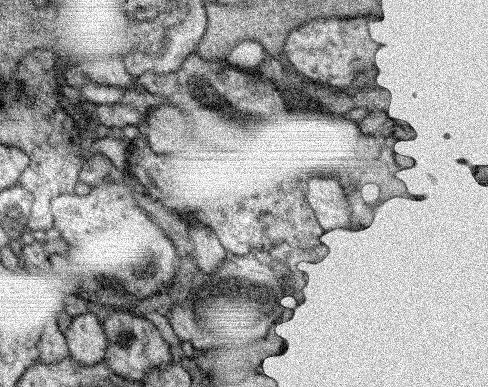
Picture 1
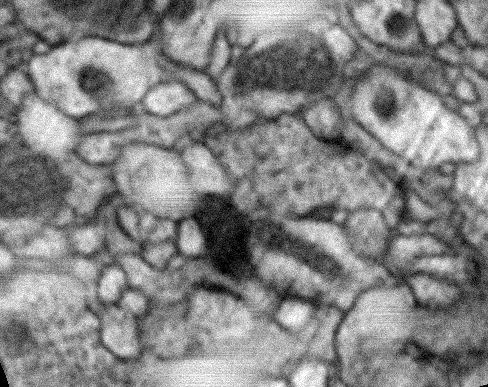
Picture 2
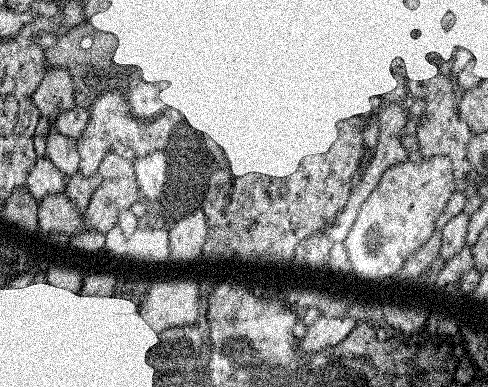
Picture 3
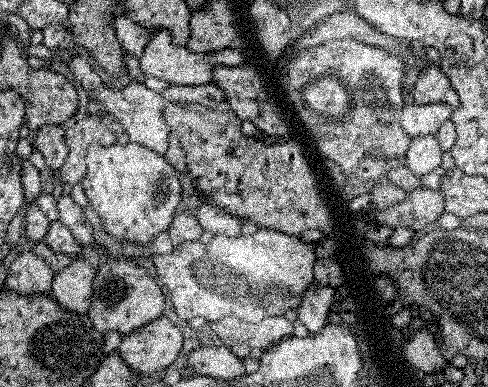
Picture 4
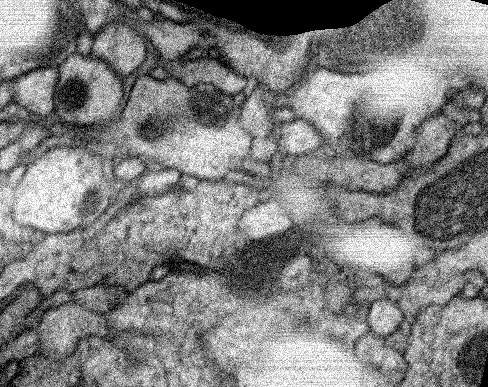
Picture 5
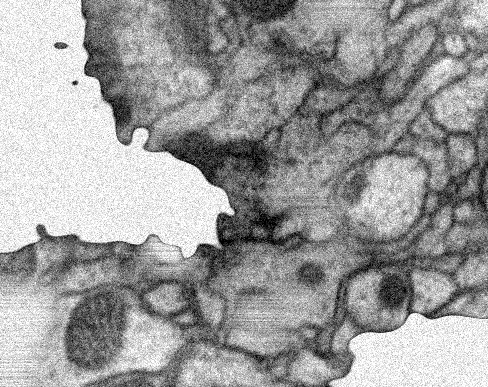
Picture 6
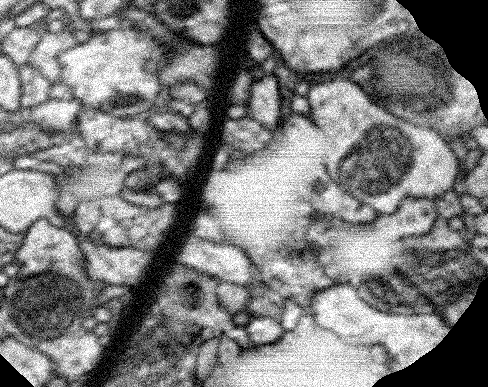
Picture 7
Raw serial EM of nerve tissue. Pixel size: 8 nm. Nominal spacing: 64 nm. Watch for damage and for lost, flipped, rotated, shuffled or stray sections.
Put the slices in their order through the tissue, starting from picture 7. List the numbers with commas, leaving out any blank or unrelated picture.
7, 6, 5, 4, 3, 2, 1

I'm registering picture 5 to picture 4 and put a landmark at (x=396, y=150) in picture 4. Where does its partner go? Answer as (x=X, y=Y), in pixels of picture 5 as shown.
(x=358, y=313)

